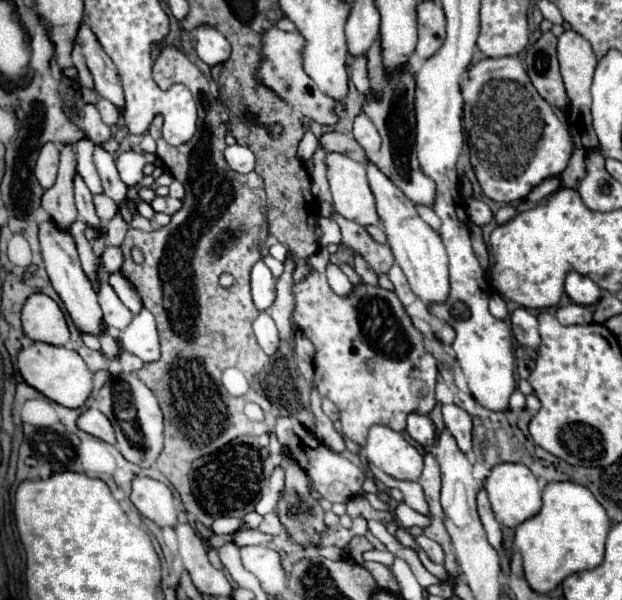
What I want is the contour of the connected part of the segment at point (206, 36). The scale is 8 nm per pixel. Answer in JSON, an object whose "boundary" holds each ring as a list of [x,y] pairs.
{"boundary":[[[209,25],[197,27],[195,39],[197,39],[197,53],[209,67],[221,65],[231,57],[231,45],[217,29]]]}

